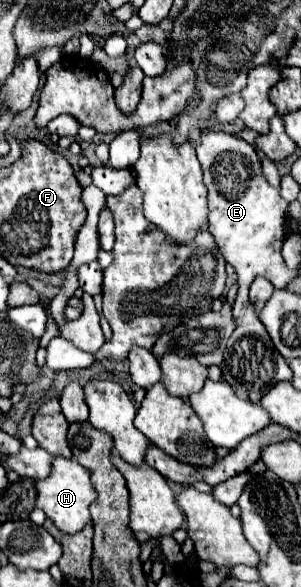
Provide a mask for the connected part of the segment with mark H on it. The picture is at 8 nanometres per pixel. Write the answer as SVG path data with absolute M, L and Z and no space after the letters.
M56 457L52 463L52 473L46 479L36 481L36 491L36 507L40 507L60 531L78 533L86 523L92 521L90 505L96 501L96 489L90 483L90 473L74 457Z

